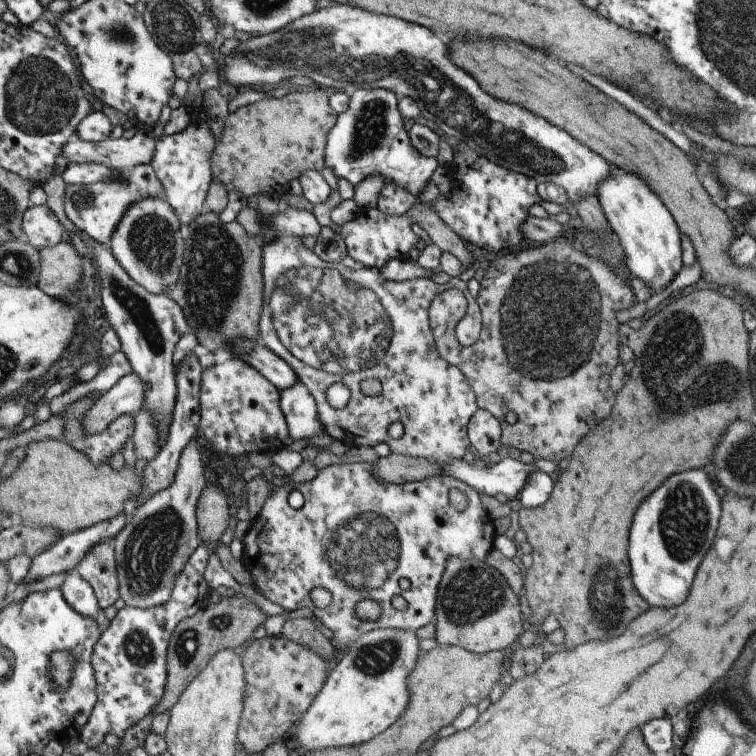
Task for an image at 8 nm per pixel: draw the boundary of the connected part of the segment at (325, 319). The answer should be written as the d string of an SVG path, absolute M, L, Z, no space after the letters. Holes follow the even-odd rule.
M280 234L269 243L266 243L262 253L262 276L263 276L263 311L259 320L259 340L262 341L274 354L277 354L281 359L284 359L296 373L297 378L302 381L302 384L308 388L311 395L315 398L320 422L323 430L336 440L347 444L350 447L354 446L378 446L378 443L384 442L387 444L392 453L397 455L406 455L414 458L427 458L428 460L448 463L449 461L460 461L462 456L470 450L471 442L467 437L467 424L470 417L479 409L477 405L477 396L474 389L471 387L469 380L464 376L464 373L447 360L440 356L435 345L435 339L428 319L428 308L431 305L432 299L438 294L450 289L458 289L464 293L468 308L465 317L457 324L455 335L458 342L464 347L473 345L479 337L482 330L481 308L479 307L476 298L472 297L468 291L468 282L460 277L452 277L452 280L445 285L440 285L434 282L433 279L412 279L410 281L393 281L387 280L378 269L368 268L367 266L356 264L356 262L346 256L341 261L336 261L333 264L325 264L313 249L309 249L301 237L292 234ZM366 378L374 378L382 384L381 393L376 397L367 397L360 389L360 382ZM334 383L345 383L350 390L350 402L347 407L337 409L328 404L326 400L326 390ZM393 422L401 422L404 426L404 435L400 439L394 439L388 433L388 426Z

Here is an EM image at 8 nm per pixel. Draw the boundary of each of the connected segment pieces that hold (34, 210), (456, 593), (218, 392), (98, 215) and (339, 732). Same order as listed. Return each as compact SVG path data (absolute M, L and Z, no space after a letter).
M32 205L23 216L23 232L38 249L56 246L66 239L66 231L48 205Z
M447 558L435 605L436 638L440 645L454 645L473 653L482 654L508 648L526 630L526 621L520 611L517 594L499 570L477 558Z
M235 357L201 374L201 419L198 437L214 452L240 456L249 452L275 453L293 442L280 408L280 393L257 370Z
M151 164L136 165L128 172L122 172L122 177L100 179L89 185L68 185L64 202L65 214L78 229L88 233L96 242L107 247L112 235L125 213L143 199L166 200L167 190L153 171Z
M372 629L361 634L336 666L328 673L316 698L301 716L296 734L296 749L303 746L306 751L330 747L356 746L373 739L390 728L408 708L411 700L409 677L423 653L415 630Z

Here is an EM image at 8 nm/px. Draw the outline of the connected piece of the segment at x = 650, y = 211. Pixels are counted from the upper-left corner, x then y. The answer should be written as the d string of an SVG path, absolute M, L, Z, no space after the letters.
M612 165L596 192L604 216L623 246L628 278L641 278L655 292L672 283L683 266L681 232L662 199L640 175Z

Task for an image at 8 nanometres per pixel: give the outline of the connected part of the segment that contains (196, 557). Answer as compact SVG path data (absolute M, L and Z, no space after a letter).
M202 542L187 560L182 574L176 579L170 600L166 604L152 609L139 609L126 605L118 611L110 621L106 631L99 636L94 645L91 663L97 682L97 701L92 709L88 722L80 730L80 740L83 747L96 749L103 747L106 734L114 734L122 738L124 733L141 718L148 716L160 702L167 683L167 648L170 637L183 618L192 616L198 609L205 607L209 602L209 586L204 580L204 571L209 560L213 559L212 551Z

